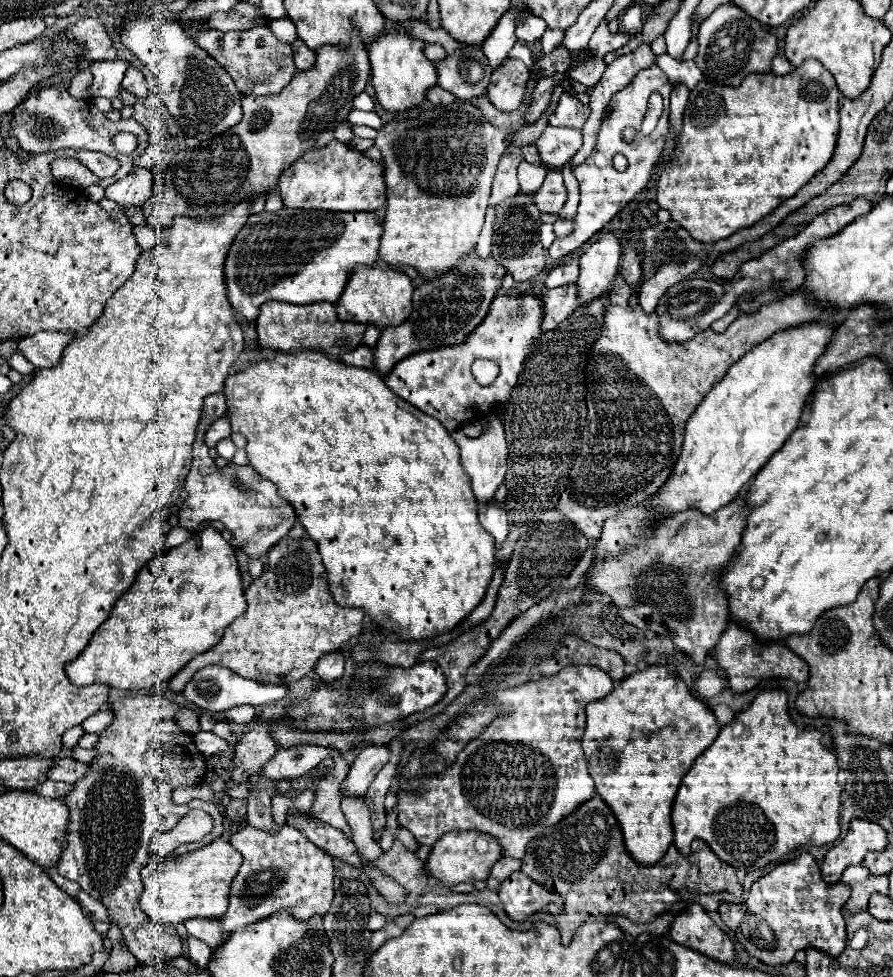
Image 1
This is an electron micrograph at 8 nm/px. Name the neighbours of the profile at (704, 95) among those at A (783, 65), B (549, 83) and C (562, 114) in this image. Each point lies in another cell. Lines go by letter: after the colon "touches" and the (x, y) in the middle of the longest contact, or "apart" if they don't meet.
A: touches (782, 74)
B: apart
C: apart

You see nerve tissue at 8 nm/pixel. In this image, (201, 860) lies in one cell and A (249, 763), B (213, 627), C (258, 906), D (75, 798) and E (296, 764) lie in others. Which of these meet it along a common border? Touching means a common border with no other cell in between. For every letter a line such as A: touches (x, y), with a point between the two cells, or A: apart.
A: apart
B: apart
C: touches (235, 877)
D: touches (142, 886)
E: apart

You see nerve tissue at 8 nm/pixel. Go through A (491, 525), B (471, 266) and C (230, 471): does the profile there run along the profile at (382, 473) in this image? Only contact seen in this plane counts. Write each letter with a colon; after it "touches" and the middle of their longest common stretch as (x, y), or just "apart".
A: touches (484, 528)
B: touches (377, 373)
C: touches (276, 489)

